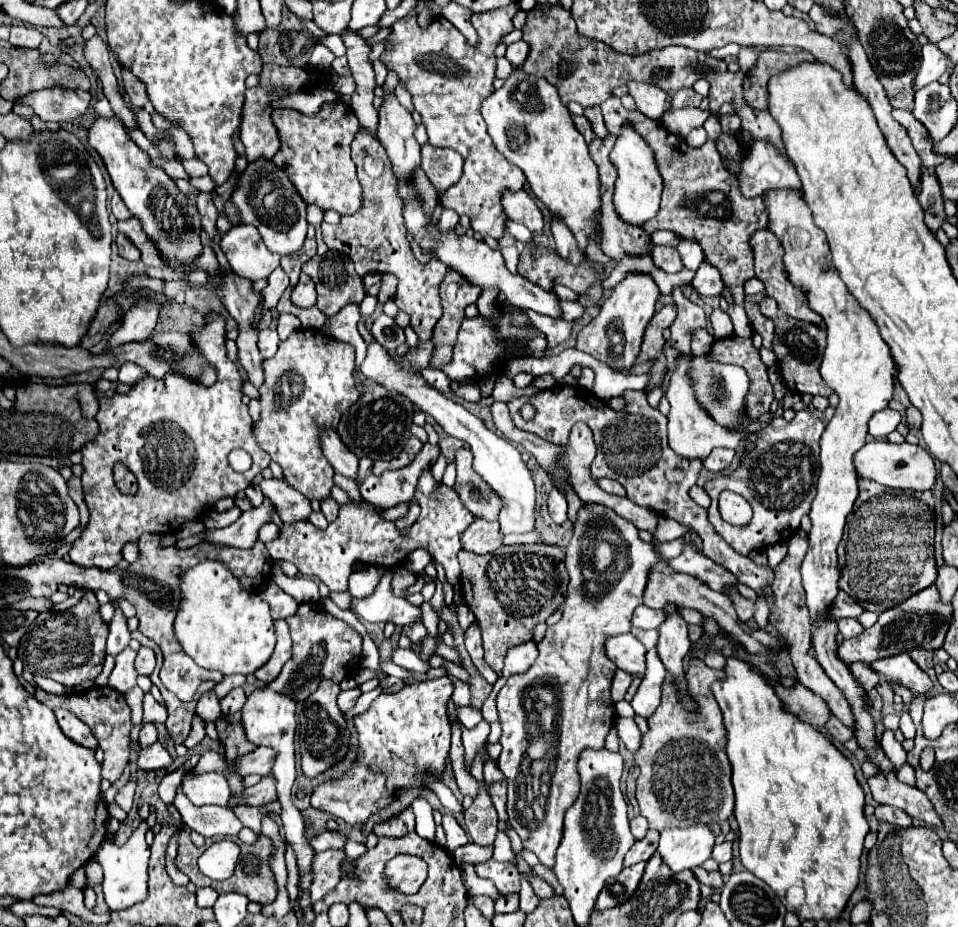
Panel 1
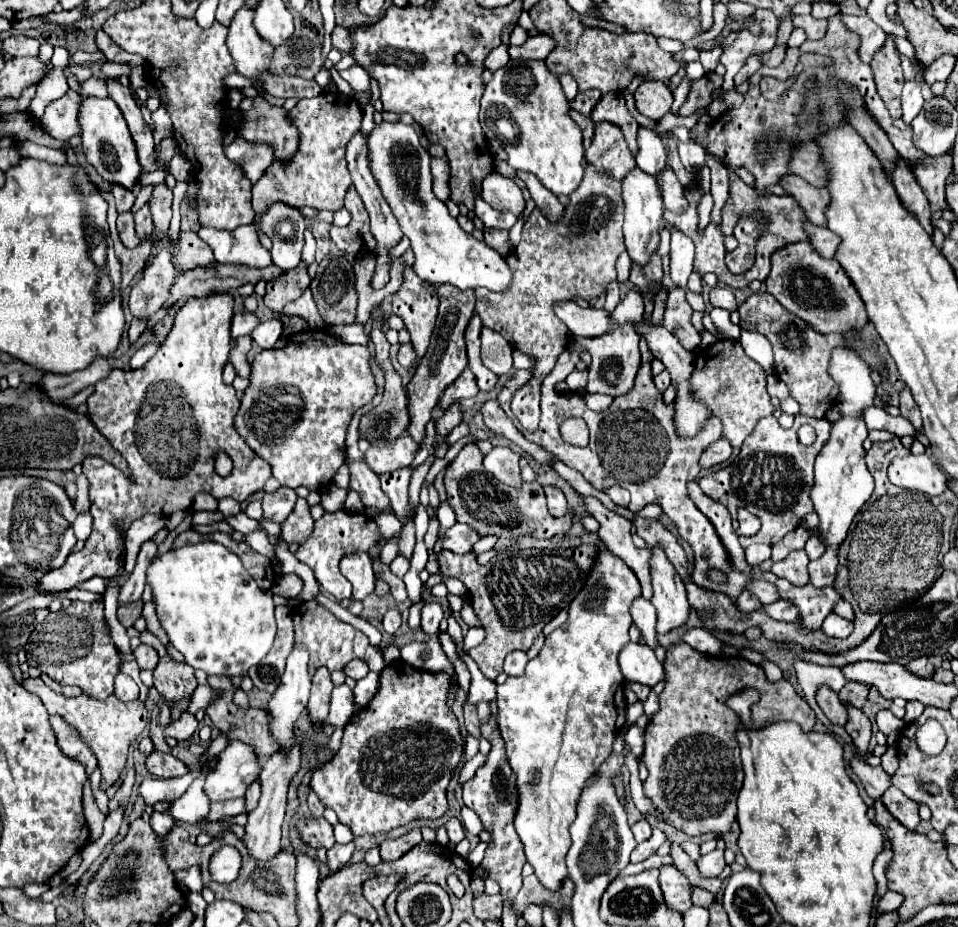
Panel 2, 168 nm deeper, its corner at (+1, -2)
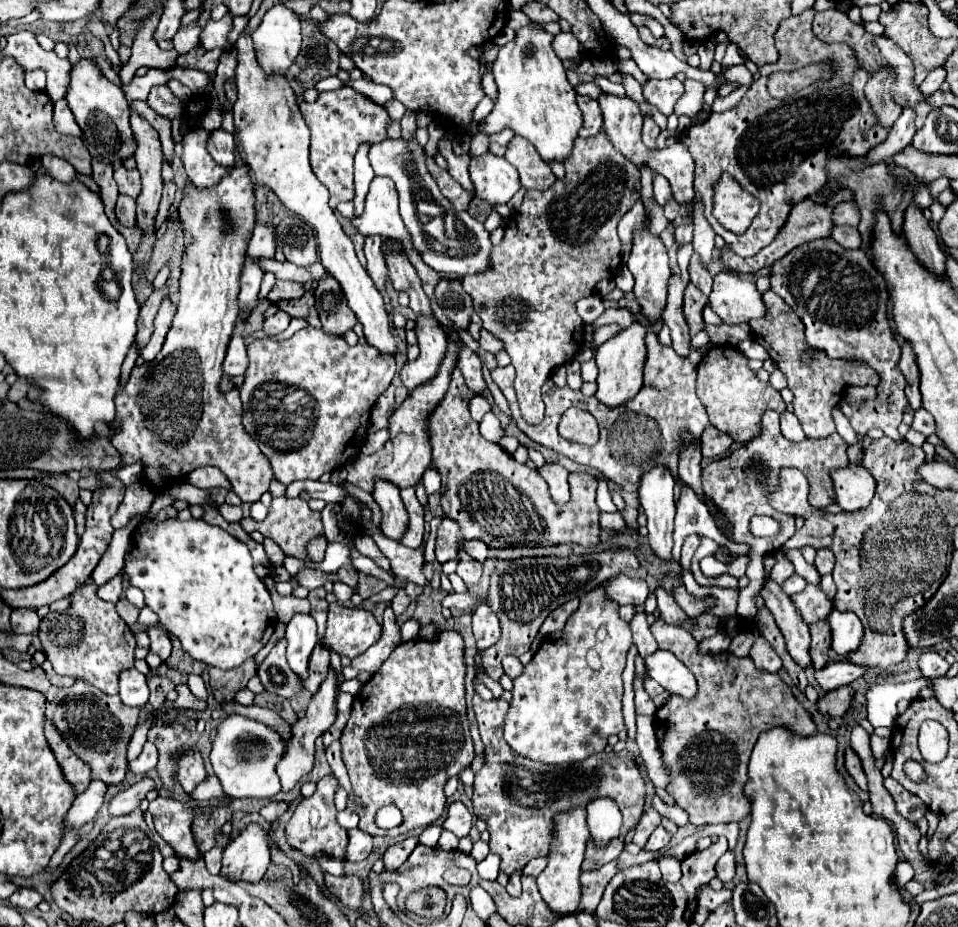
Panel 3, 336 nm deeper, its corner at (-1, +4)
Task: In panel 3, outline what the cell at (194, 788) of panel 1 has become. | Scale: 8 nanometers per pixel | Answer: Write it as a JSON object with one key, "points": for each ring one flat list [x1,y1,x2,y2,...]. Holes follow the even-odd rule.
{"points":[[232,714,218,726,218,736,212,744,210,762,214,768,214,774,218,776,224,792,232,798,270,798,280,792,280,780,274,772,276,762,284,754,284,740,280,734,270,730,268,726,248,720,244,716],[260,746,258,754,242,754,244,748,256,748]]}

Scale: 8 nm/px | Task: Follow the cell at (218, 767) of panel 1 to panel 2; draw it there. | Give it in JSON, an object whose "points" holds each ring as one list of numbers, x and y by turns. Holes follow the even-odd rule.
{"points":[[190,770,186,776,180,776,180,778,170,778,170,780,162,780,162,778,146,778,140,788,138,788,138,794,144,798,146,804,154,806,156,802,162,802,162,800,176,800,178,796,182,796,186,792,186,788,192,784,194,776,198,776,198,772]]}

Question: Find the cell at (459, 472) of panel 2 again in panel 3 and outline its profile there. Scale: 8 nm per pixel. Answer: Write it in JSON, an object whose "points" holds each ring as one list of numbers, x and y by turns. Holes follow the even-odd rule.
{"points":[[456,368,446,396,430,416,432,464,442,476,444,516,460,524,464,538,480,538,492,548,548,546,560,542,582,546,598,544,598,480,586,472,570,473,570,502,556,506,536,468,516,462,498,444,480,436,478,422,474,422,468,412,468,400,472,396,464,384,464,376]]}

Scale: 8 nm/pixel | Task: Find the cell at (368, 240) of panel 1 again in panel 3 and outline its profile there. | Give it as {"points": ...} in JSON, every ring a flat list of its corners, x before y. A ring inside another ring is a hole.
{"points":[[416,314,414,332,418,336,420,354,416,360,406,362,400,370,402,384,408,390,414,390,416,386,432,380,432,374,436,374,440,360,446,352,444,330,440,330,440,322,436,322,436,318,418,318]]}

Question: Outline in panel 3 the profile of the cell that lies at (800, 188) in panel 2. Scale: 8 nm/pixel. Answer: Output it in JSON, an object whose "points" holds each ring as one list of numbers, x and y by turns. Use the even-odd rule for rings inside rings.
{"points":[[838,202,832,212,832,222,834,222,834,226,842,226,842,224,858,226,858,222,860,222,858,206,854,202]]}

